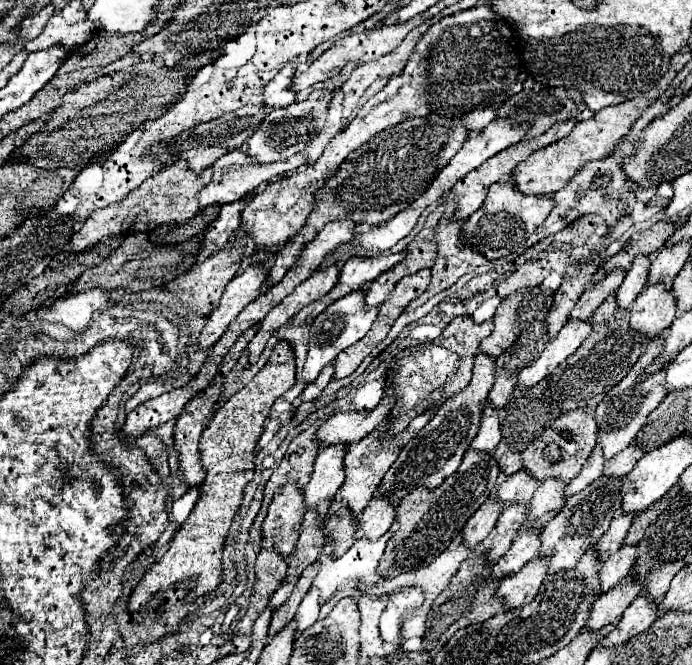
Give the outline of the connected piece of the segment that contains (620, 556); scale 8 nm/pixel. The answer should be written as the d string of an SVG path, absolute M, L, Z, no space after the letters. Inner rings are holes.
M620 547L620 551L612 555L598 573L598 581L600 581L598 593L606 593L614 589L628 575L634 559L636 559L636 547Z

